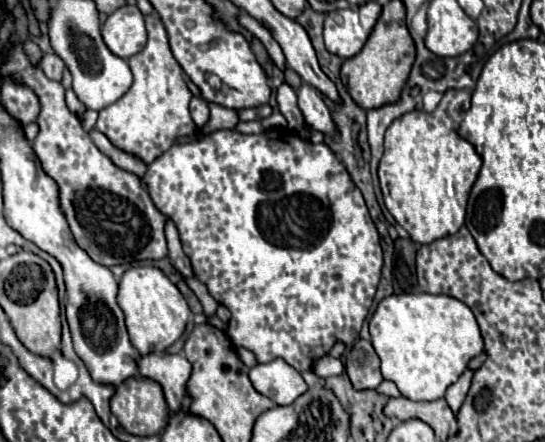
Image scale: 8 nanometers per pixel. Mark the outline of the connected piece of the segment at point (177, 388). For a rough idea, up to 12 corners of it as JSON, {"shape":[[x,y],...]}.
{"shape":[[147,355],[139,375],[163,387],[173,413],[181,411],[191,363],[183,355]]}

